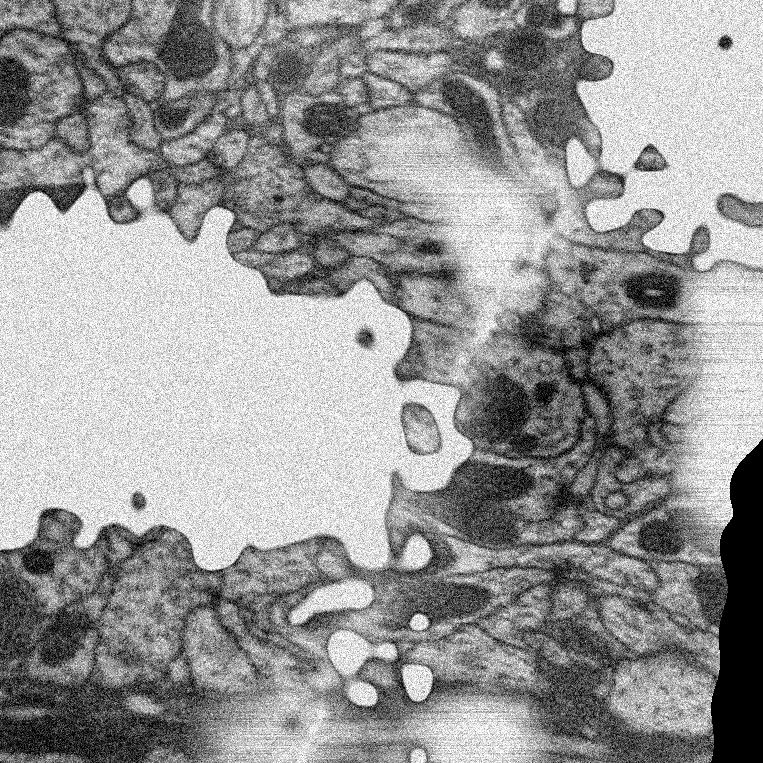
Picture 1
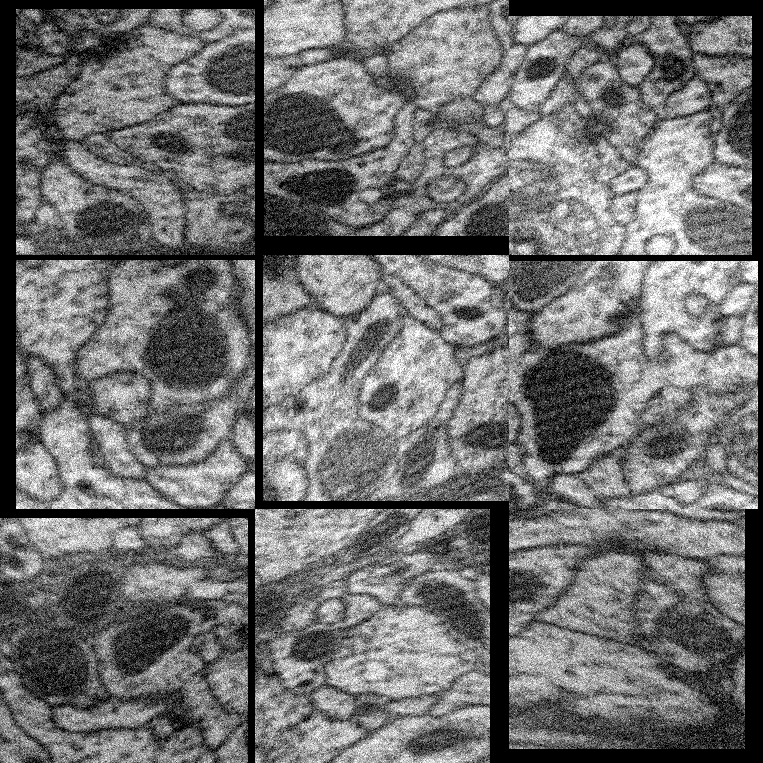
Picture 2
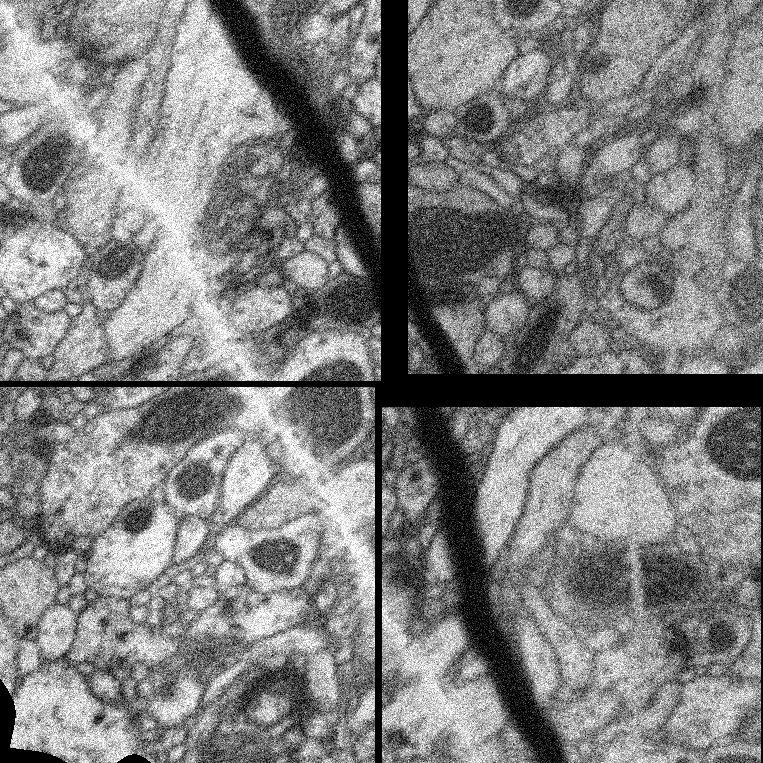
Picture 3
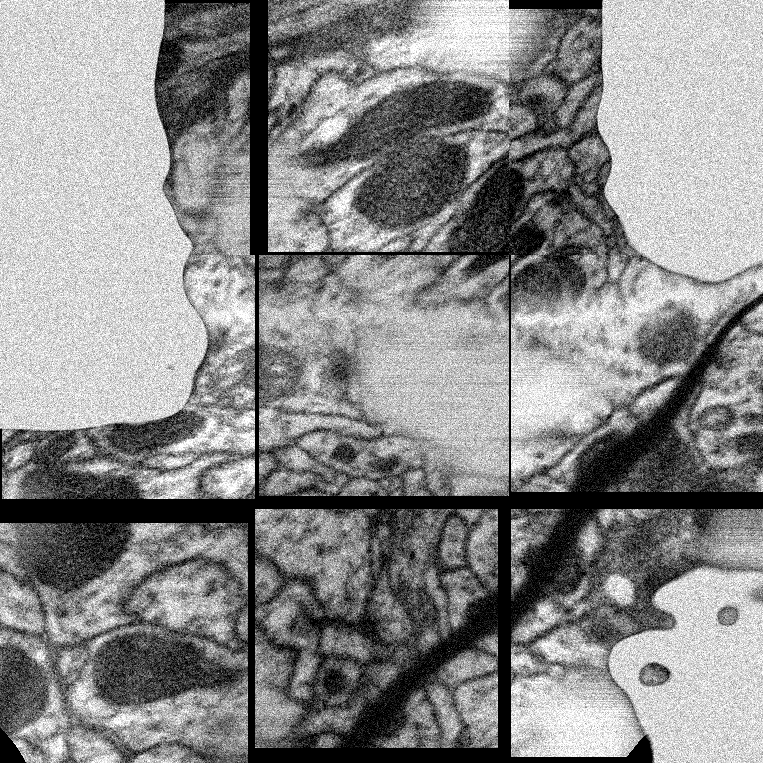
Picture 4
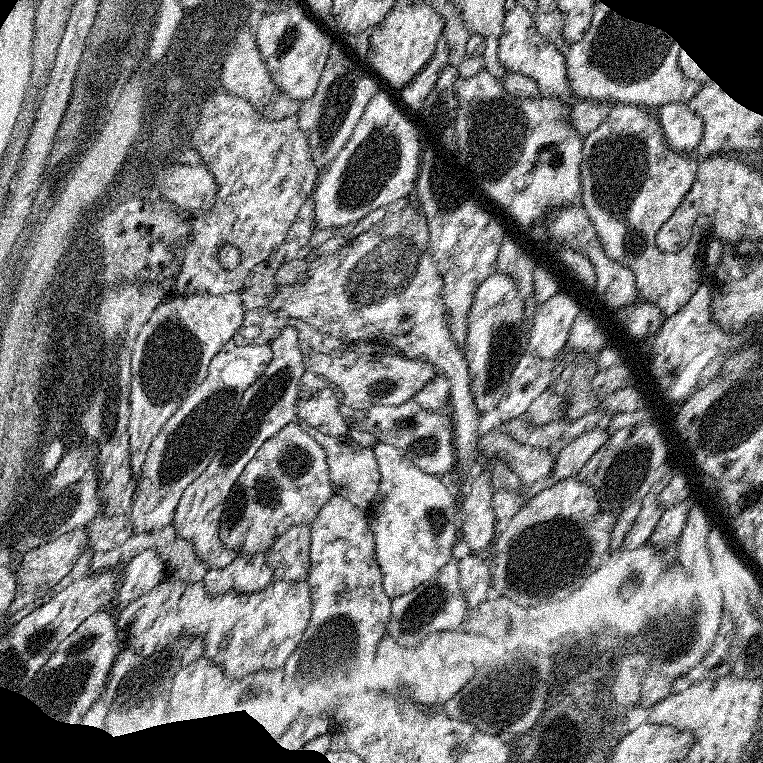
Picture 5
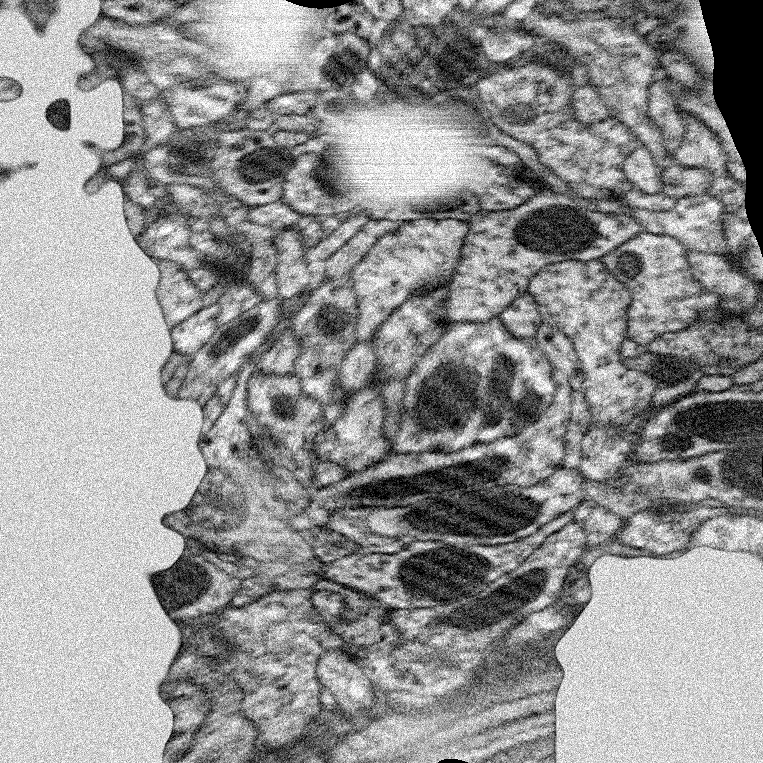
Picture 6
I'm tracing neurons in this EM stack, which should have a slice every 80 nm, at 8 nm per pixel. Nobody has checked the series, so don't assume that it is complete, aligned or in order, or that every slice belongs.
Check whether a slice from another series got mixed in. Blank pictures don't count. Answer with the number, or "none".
3

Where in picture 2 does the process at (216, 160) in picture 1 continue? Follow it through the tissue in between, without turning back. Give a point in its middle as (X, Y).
(247, 495)

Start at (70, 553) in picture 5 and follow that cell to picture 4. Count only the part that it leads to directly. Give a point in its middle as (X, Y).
(586, 46)

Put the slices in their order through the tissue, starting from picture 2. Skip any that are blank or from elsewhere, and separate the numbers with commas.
2, 1, 4, 6, 5

